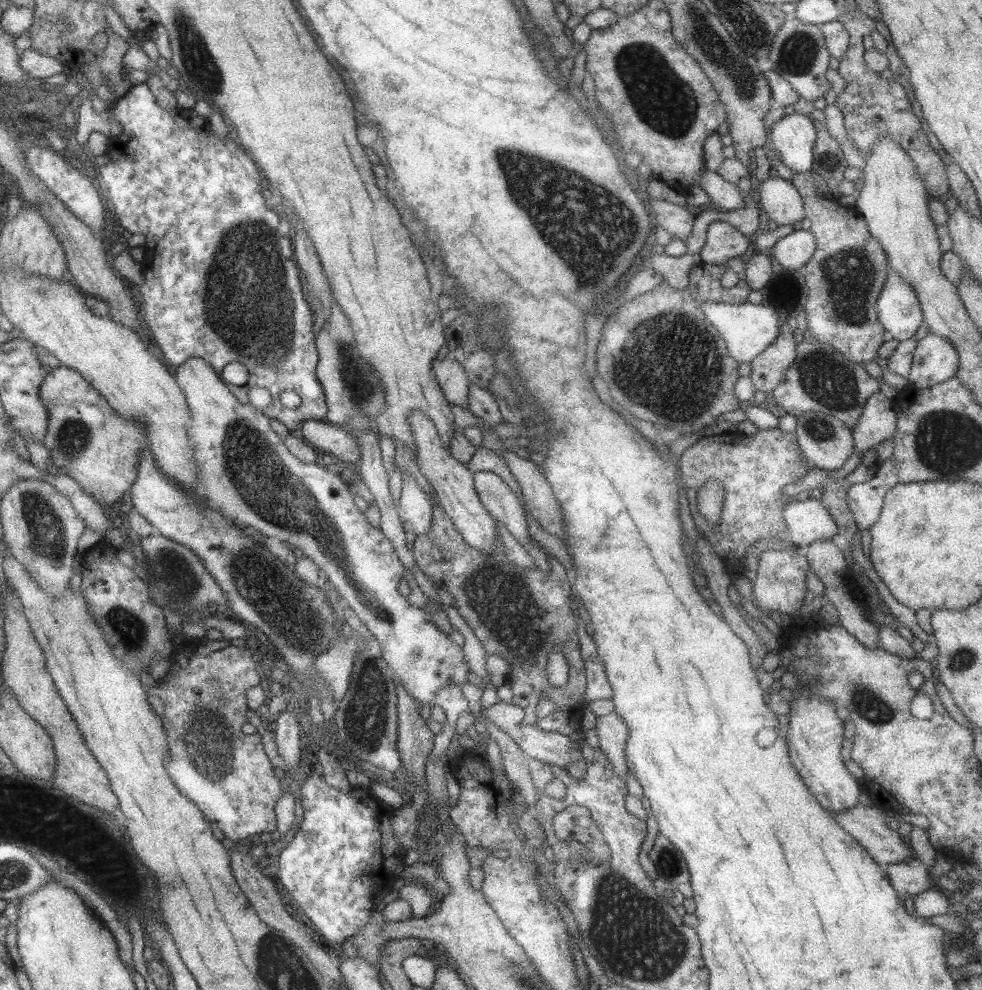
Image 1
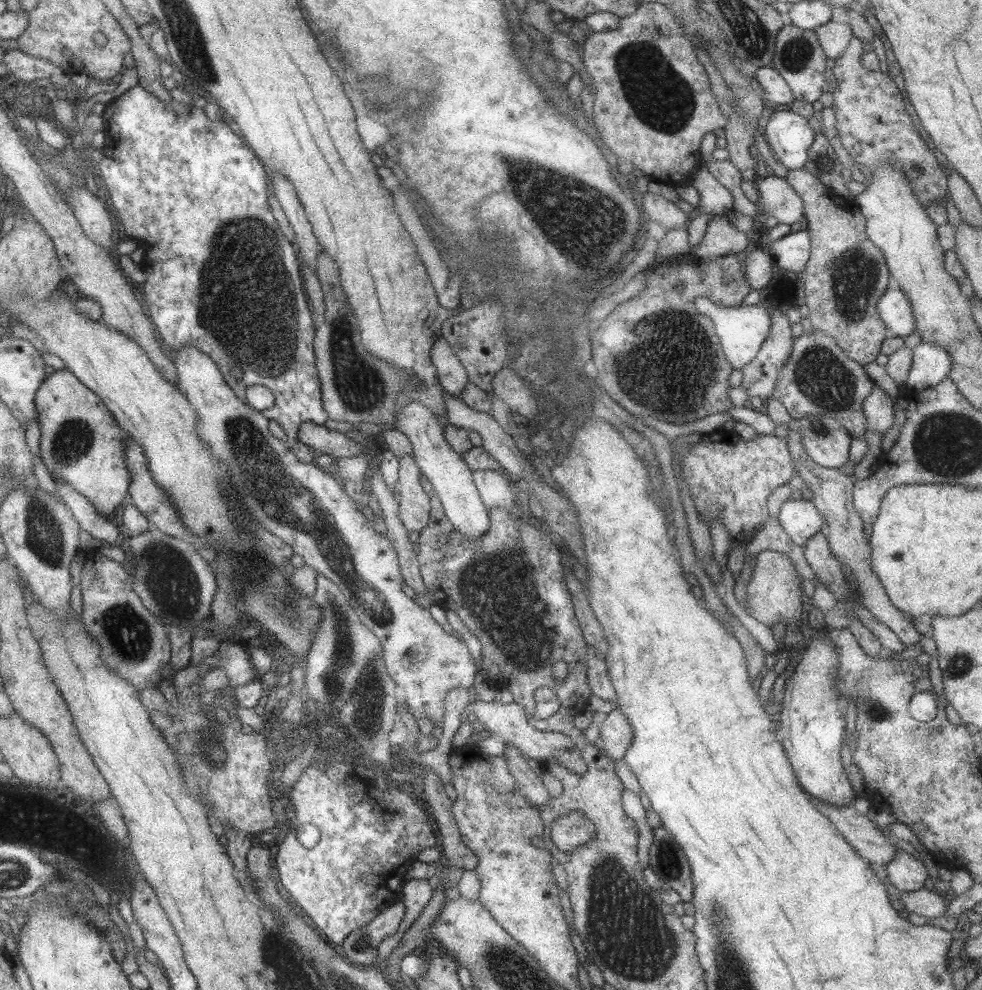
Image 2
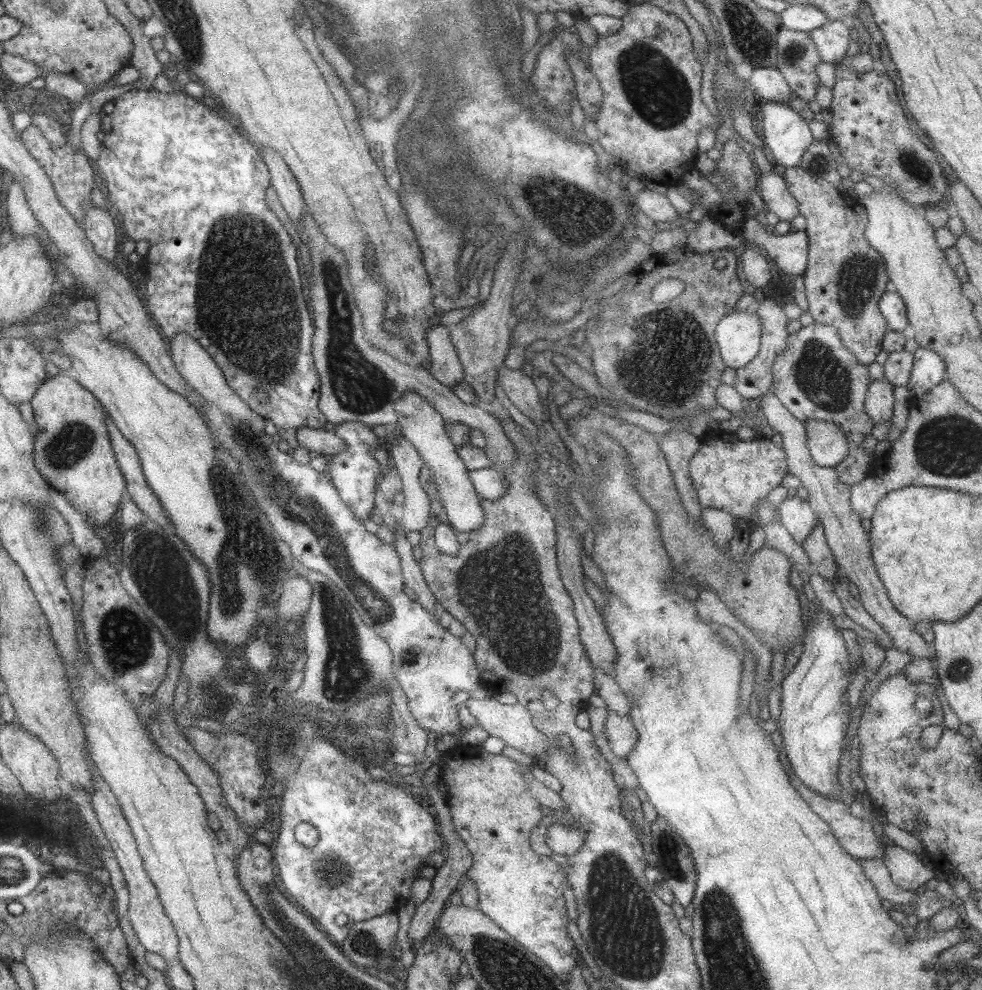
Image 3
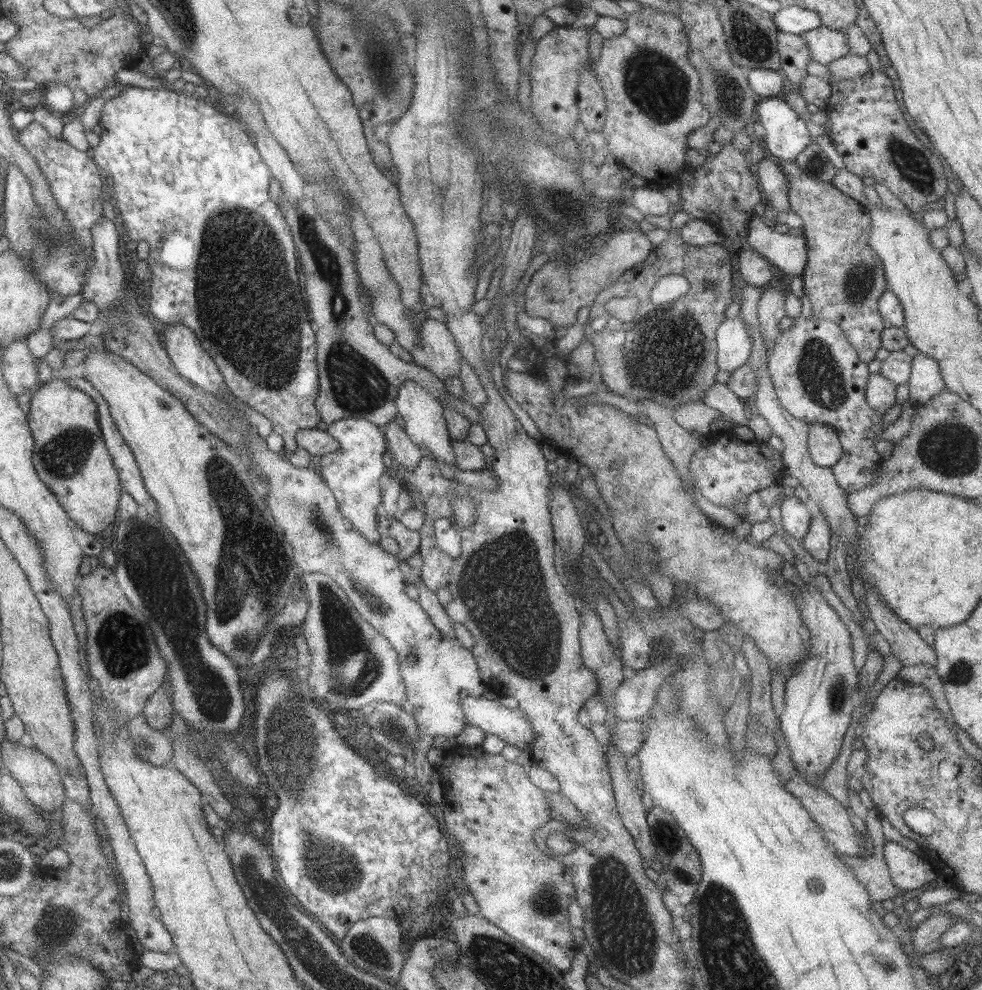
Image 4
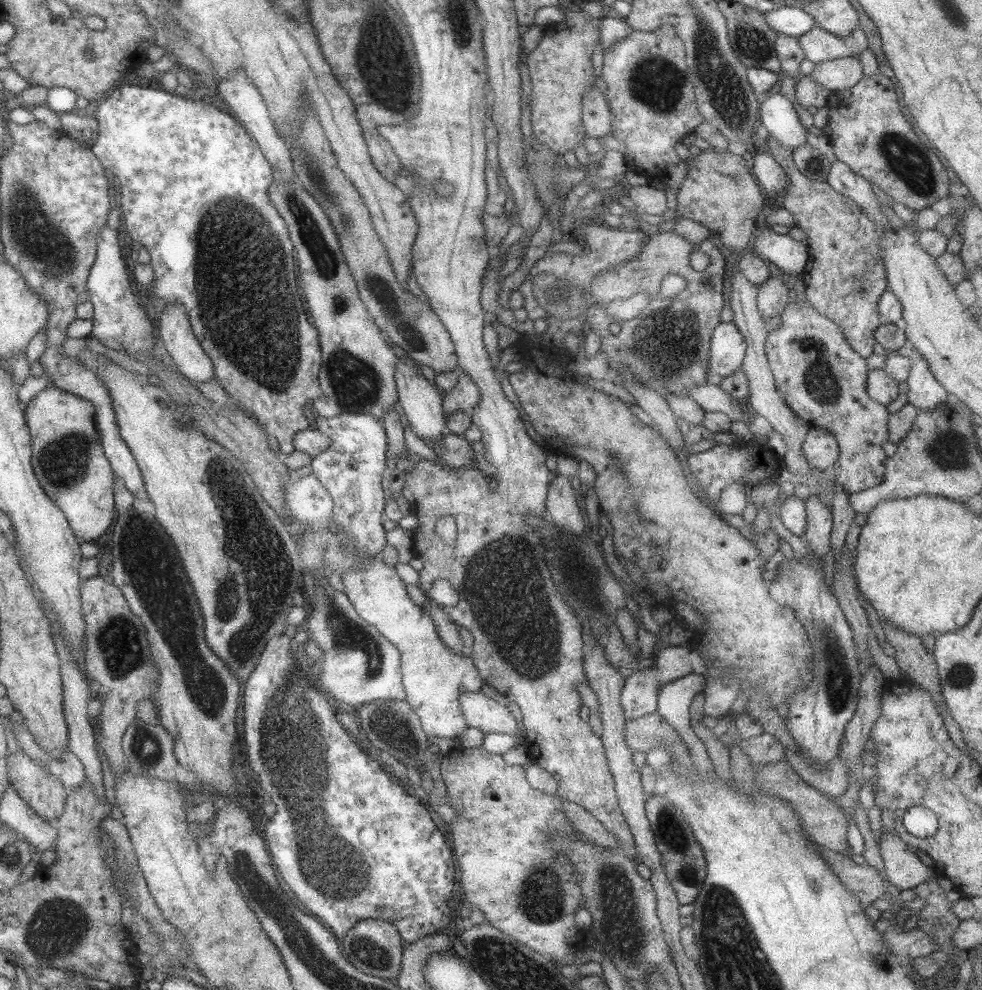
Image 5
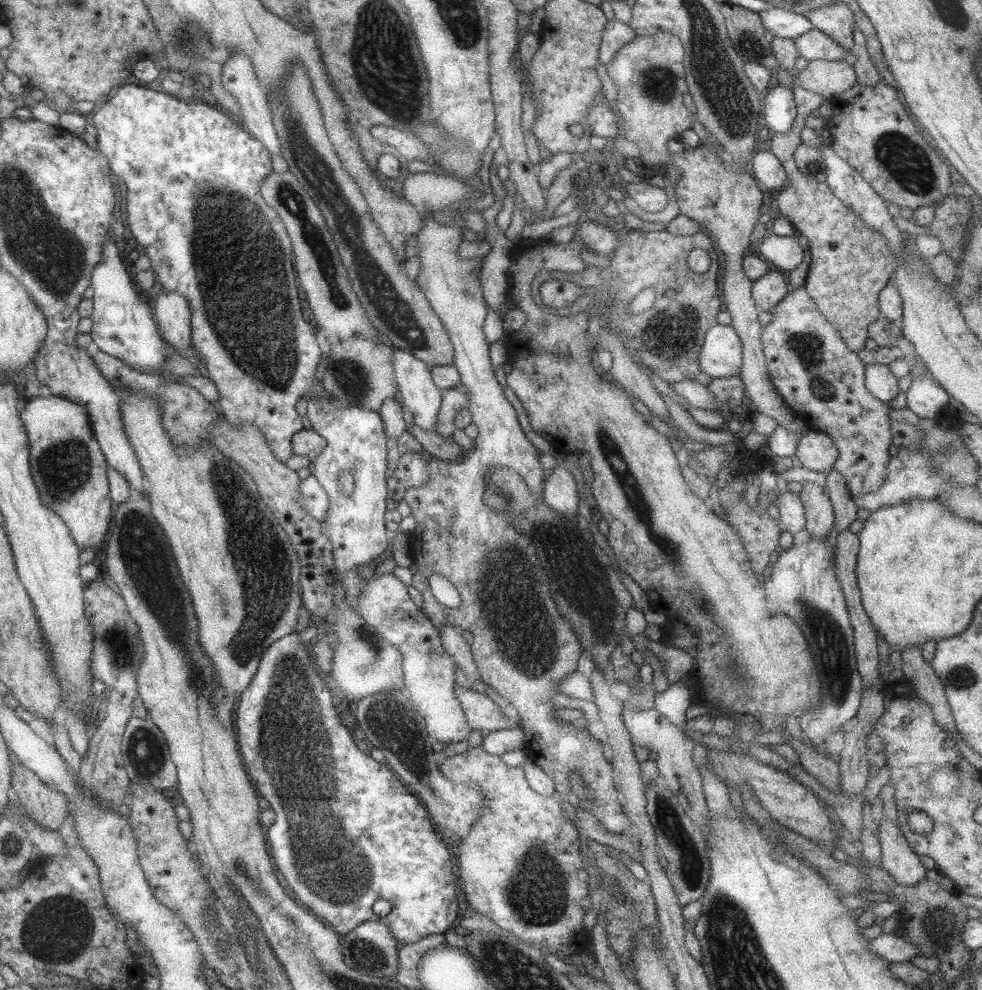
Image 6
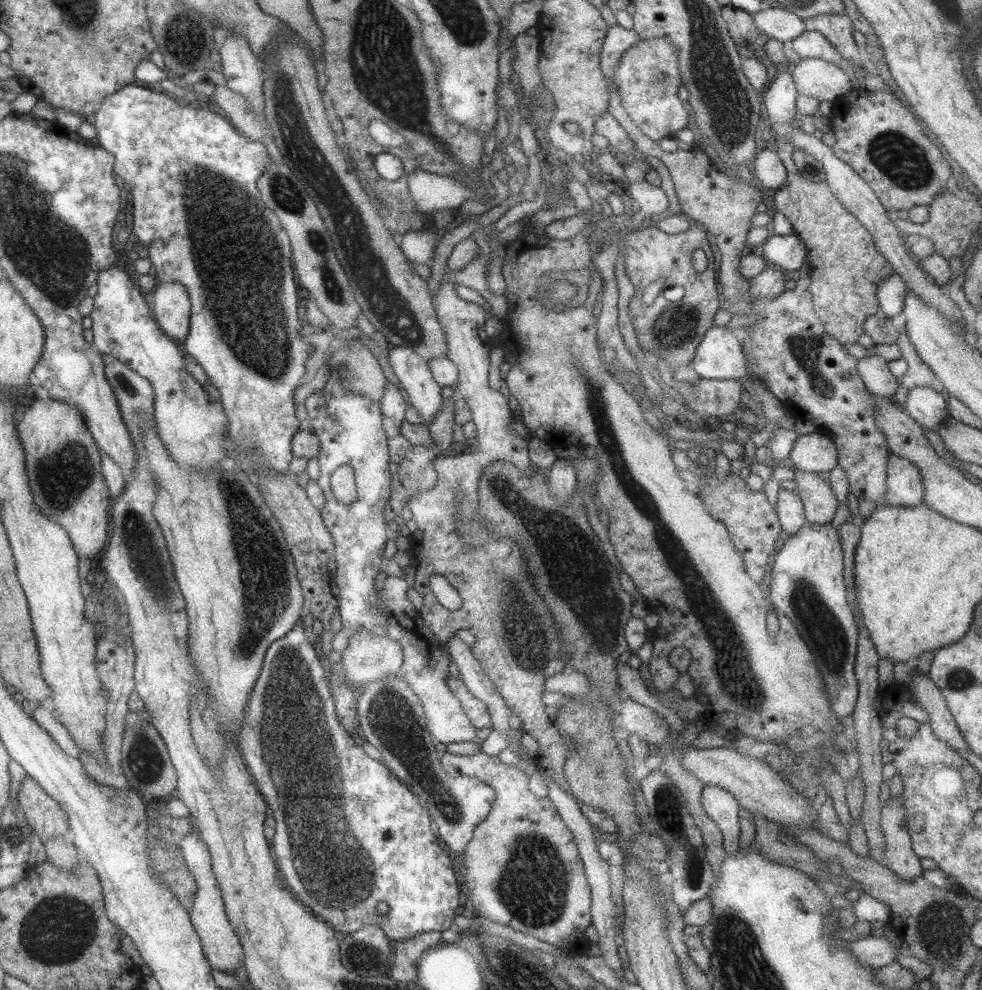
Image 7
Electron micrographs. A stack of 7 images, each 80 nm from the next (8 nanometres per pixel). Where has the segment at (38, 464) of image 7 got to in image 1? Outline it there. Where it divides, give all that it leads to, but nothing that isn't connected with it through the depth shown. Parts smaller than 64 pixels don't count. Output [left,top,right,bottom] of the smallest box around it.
[38,368,148,509]

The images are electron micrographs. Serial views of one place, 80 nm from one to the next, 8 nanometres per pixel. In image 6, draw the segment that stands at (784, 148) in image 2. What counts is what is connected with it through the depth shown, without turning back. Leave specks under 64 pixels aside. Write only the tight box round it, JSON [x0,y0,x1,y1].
[761,85,796,136]

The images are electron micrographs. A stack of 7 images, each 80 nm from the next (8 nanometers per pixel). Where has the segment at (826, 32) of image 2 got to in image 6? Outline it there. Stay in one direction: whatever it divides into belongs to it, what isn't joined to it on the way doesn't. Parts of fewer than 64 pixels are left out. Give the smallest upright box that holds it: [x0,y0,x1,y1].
[794,28,856,65]

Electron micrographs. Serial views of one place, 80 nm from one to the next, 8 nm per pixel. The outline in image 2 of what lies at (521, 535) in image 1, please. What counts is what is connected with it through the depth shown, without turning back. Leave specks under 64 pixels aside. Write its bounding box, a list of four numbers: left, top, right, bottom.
[472,470,515,509]

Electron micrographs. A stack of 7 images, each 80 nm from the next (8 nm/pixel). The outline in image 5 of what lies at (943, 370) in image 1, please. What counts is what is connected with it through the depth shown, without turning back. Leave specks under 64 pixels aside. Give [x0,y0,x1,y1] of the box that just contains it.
[906,359,949,412]

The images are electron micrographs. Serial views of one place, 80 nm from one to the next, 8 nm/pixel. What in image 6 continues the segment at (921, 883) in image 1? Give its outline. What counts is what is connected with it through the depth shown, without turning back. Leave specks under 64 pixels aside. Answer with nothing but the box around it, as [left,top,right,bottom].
[877,817,927,886]

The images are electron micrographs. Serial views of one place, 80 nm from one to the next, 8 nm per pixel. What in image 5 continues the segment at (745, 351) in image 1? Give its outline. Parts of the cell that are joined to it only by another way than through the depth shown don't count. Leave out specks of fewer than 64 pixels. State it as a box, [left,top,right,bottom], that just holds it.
[709,322,745,377]

